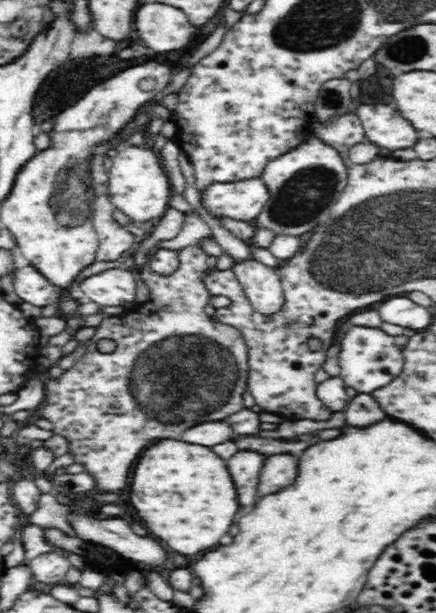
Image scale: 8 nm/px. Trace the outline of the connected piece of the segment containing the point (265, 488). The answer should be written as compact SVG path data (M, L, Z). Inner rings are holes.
M269 456L261 474L259 474L259 488L257 494L269 496L269 494L277 494L279 490L291 486L295 482L295 458L293 456Z

